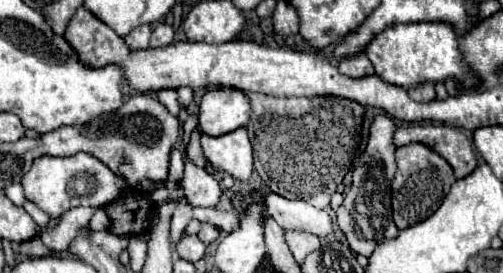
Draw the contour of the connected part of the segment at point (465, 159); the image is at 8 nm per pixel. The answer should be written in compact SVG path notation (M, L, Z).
M401 125L395 133L395 145L421 143L441 155L451 167L457 179L467 177L477 167L477 157L469 137L449 125Z

